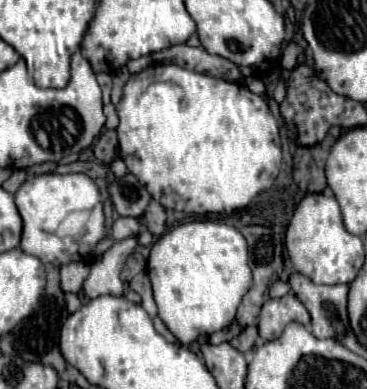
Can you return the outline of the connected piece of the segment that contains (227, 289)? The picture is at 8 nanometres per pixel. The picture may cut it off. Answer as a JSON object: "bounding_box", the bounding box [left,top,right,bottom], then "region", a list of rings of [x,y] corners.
{"bounding_box":[147,220,251,346],"region":[[[220,220],[190,221],[165,232],[151,246],[147,270],[153,286],[153,296],[159,308],[159,318],[183,346],[191,346],[193,342],[197,342],[199,336],[209,336],[227,328],[235,320],[237,306],[241,304],[243,296],[251,286],[247,242],[239,230]]]}

